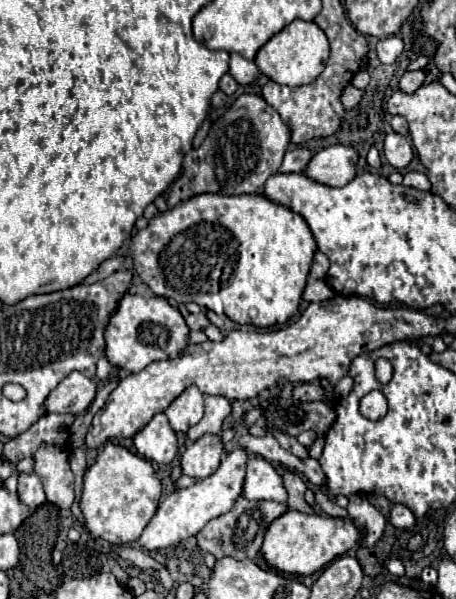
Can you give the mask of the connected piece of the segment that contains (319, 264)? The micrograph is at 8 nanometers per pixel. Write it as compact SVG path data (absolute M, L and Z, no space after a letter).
M316 251L314 253L314 263L310 267L310 281L324 279L326 273L328 273L328 257L322 251Z

